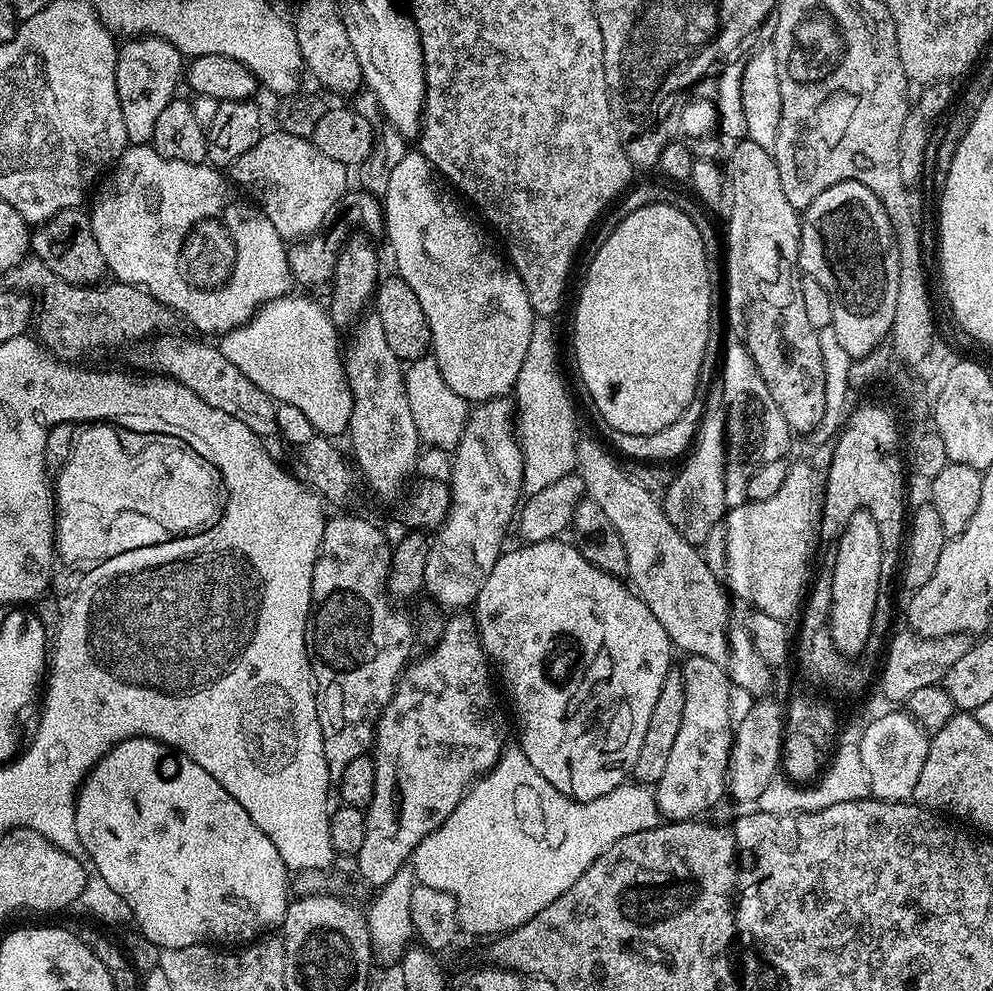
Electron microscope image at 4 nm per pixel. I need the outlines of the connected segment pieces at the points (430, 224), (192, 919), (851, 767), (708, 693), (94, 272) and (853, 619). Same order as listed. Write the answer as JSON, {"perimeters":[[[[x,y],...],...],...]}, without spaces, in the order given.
{"perimeters":[[[[408,150],[398,166],[390,173],[390,182],[387,183],[386,192],[382,197],[382,207],[384,210],[383,231],[388,231],[388,244],[392,247],[392,256],[396,259],[395,271],[399,277],[404,279],[418,298],[418,303],[422,306],[422,311],[429,323],[430,334],[432,335],[430,354],[438,364],[438,370],[441,371],[442,378],[446,380],[447,386],[455,394],[461,396],[467,402],[483,402],[485,400],[499,400],[507,397],[516,387],[518,370],[521,369],[522,360],[525,357],[526,350],[529,349],[530,332],[534,321],[534,313],[530,306],[530,298],[522,286],[520,276],[511,267],[506,266],[506,260],[503,255],[500,256],[492,249],[490,241],[484,237],[484,232],[455,204],[452,200],[443,200],[440,192],[436,189],[436,184],[432,181],[434,169],[429,164],[428,159],[418,150]]],[[[131,736],[121,744],[115,744],[102,759],[91,768],[84,777],[80,791],[76,793],[76,833],[84,847],[84,856],[90,861],[95,875],[100,876],[130,906],[132,920],[140,927],[140,932],[152,944],[157,944],[157,949],[181,948],[195,944],[211,944],[213,946],[247,946],[263,937],[271,928],[279,929],[284,923],[284,915],[290,903],[290,870],[282,862],[282,854],[258,830],[254,818],[222,790],[222,786],[215,778],[210,778],[198,762],[194,762],[182,752],[177,752],[168,744],[151,740],[148,736]]],[[[855,741],[839,743],[833,754],[832,762],[829,761],[824,772],[810,785],[796,785],[783,773],[778,772],[770,780],[769,785],[764,787],[762,794],[751,800],[748,805],[749,811],[792,815],[796,812],[817,812],[840,802],[867,799],[871,795],[870,782],[867,777],[866,766],[862,763],[859,745]]],[[[688,656],[685,661],[682,675],[686,702],[682,705],[682,726],[674,738],[666,770],[654,785],[656,805],[661,817],[668,822],[703,817],[703,812],[710,811],[720,799],[725,799],[732,738],[754,699],[742,690],[742,686],[730,682],[722,666],[710,662],[710,658]]],[[[81,209],[59,212],[54,218],[39,225],[32,232],[31,251],[58,278],[71,284],[94,286],[101,283],[108,272],[102,250],[94,238],[91,219]]],[[[860,511],[849,520],[834,550],[840,557],[831,561],[832,605],[830,606],[830,634],[834,646],[848,657],[859,657],[872,635],[875,608],[882,593],[882,558],[886,551],[880,537],[879,524],[868,512]]]]}

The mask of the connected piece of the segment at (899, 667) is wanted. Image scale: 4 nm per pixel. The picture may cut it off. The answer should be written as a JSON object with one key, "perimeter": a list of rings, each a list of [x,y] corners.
{"perimeter":[[[911,630],[903,631],[887,641],[886,655],[882,660],[884,673],[878,676],[878,686],[880,682],[880,688],[888,700],[907,702],[914,690],[931,684],[939,685],[950,666],[954,666],[954,662],[958,662],[958,658],[962,658],[962,654],[966,654],[966,650],[970,650],[974,643],[973,637],[968,634],[939,636],[936,640],[929,640]]]}

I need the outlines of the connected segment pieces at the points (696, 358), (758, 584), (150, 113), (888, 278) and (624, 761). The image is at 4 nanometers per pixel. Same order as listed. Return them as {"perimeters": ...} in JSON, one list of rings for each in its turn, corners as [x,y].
{"perimeters":[[[[647,204],[634,214],[626,214],[618,226],[600,243],[596,253],[587,261],[588,273],[584,276],[584,285],[580,288],[580,297],[576,300],[576,321],[572,324],[572,344],[576,347],[576,368],[580,371],[580,380],[588,391],[594,407],[609,424],[612,432],[622,434],[654,434],[666,430],[690,406],[702,366],[702,354],[706,354],[708,331],[710,330],[710,270],[706,270],[706,250],[702,250],[702,238],[698,229],[682,210],[665,204]]],[[[793,463],[786,474],[786,482],[782,482],[781,488],[771,498],[748,500],[739,504],[728,511],[722,523],[714,526],[707,542],[702,546],[704,561],[716,577],[723,577],[727,591],[735,599],[737,596],[738,599],[745,600],[745,605],[762,610],[762,614],[771,614],[779,620],[791,621],[801,611],[810,584],[808,563],[812,560],[812,547],[818,544],[824,490],[825,481],[821,473],[816,473],[808,464]]],[[[157,36],[128,38],[116,53],[116,89],[118,106],[122,106],[122,123],[126,126],[129,145],[151,145],[158,117],[172,100],[177,99],[176,87],[186,72],[185,57],[170,42]]],[[[833,182],[830,190],[822,190],[822,194],[818,194],[818,198],[803,209],[798,268],[803,275],[821,284],[826,294],[830,294],[830,306],[834,310],[831,328],[834,334],[838,334],[838,343],[853,360],[862,359],[878,347],[890,330],[890,322],[894,320],[894,310],[898,304],[900,256],[897,239],[882,202],[878,202],[878,198],[874,198],[874,194],[870,194],[862,182]]],[[[551,538],[551,539],[548,539],[548,540],[542,540],[542,541],[540,541],[540,542],[538,542],[538,543],[537,543],[537,544],[529,544],[529,543],[527,543],[527,542],[524,542],[524,543],[521,543],[521,544],[520,544],[520,545],[519,545],[519,546],[520,546],[520,547],[521,547],[521,548],[516,548],[516,549],[514,549],[514,550],[513,550],[513,552],[508,552],[508,551],[505,551],[505,552],[504,552],[504,553],[503,553],[503,554],[502,554],[502,555],[500,555],[500,557],[499,557],[499,558],[498,558],[498,562],[497,562],[497,563],[496,563],[496,565],[495,565],[495,566],[494,566],[494,570],[490,570],[490,578],[486,578],[486,582],[485,582],[485,583],[484,583],[484,585],[483,585],[483,586],[482,586],[482,590],[481,590],[481,591],[480,591],[480,592],[479,592],[479,594],[477,594],[477,595],[476,595],[476,599],[475,599],[475,601],[474,601],[474,609],[475,609],[475,608],[476,608],[476,612],[475,612],[475,611],[474,611],[474,619],[475,619],[475,622],[476,622],[476,629],[477,629],[477,630],[478,630],[478,634],[479,634],[479,635],[480,635],[480,644],[481,644],[481,645],[482,645],[482,646],[483,646],[483,648],[484,648],[484,654],[485,654],[485,657],[487,657],[487,659],[488,659],[488,660],[489,660],[489,661],[490,661],[490,664],[491,664],[491,667],[492,667],[492,668],[493,668],[493,669],[495,669],[495,671],[496,671],[496,668],[497,668],[497,670],[498,670],[498,671],[500,671],[500,680],[501,680],[501,681],[500,681],[500,680],[499,680],[499,683],[500,683],[500,684],[501,684],[501,685],[502,685],[502,688],[503,688],[503,684],[502,684],[502,683],[504,683],[504,688],[505,688],[505,690],[506,690],[506,691],[508,691],[508,696],[509,696],[509,698],[510,698],[510,699],[512,699],[512,712],[513,712],[513,714],[514,714],[514,715],[516,715],[516,724],[517,724],[517,726],[518,726],[518,727],[520,727],[520,740],[518,740],[518,746],[519,746],[519,748],[521,748],[521,750],[522,750],[522,751],[524,751],[524,753],[525,753],[525,754],[526,754],[526,758],[530,758],[530,766],[534,766],[534,770],[538,770],[538,774],[542,774],[542,778],[546,778],[546,782],[550,782],[550,786],[554,786],[554,787],[555,787],[555,788],[556,788],[556,789],[557,789],[557,790],[558,790],[558,791],[560,791],[560,793],[562,793],[562,794],[563,794],[563,796],[568,796],[568,797],[570,797],[570,799],[571,799],[571,800],[579,800],[579,801],[581,801],[581,802],[583,802],[583,801],[585,801],[585,800],[593,800],[593,799],[594,799],[594,798],[600,798],[600,797],[601,797],[601,796],[602,796],[602,794],[610,794],[610,790],[614,790],[614,789],[615,789],[615,788],[616,788],[616,787],[618,787],[618,785],[619,785],[619,784],[623,784],[623,783],[625,783],[625,781],[627,781],[627,780],[628,780],[628,779],[629,779],[629,776],[630,776],[630,773],[631,773],[631,770],[632,770],[632,767],[633,767],[633,766],[634,766],[634,762],[635,762],[635,761],[636,761],[636,759],[637,759],[637,758],[638,758],[638,750],[642,750],[642,738],[646,738],[646,730],[647,730],[647,729],[648,729],[648,727],[649,727],[649,726],[650,726],[650,714],[651,714],[651,713],[652,713],[652,711],[653,711],[653,710],[654,710],[654,702],[658,702],[658,694],[662,694],[662,682],[666,682],[666,678],[667,678],[667,677],[668,677],[668,674],[669,674],[669,672],[671,672],[671,671],[673,671],[673,668],[674,668],[674,664],[672,664],[672,652],[673,652],[673,653],[674,653],[674,645],[673,645],[673,643],[672,643],[672,640],[671,640],[671,639],[670,639],[670,637],[669,637],[669,636],[668,636],[668,635],[667,635],[667,634],[666,634],[666,630],[662,630],[662,622],[658,622],[658,618],[654,618],[654,614],[653,614],[653,613],[652,613],[652,611],[651,611],[651,610],[650,610],[650,606],[646,606],[646,602],[645,602],[645,601],[644,601],[644,600],[642,600],[642,599],[640,599],[640,597],[639,597],[639,596],[637,596],[637,595],[636,595],[636,593],[635,593],[635,591],[633,591],[633,589],[632,589],[632,588],[631,588],[631,587],[629,587],[629,585],[628,585],[628,584],[627,584],[627,583],[625,583],[625,581],[624,581],[624,580],[623,580],[623,579],[621,579],[621,577],[619,577],[619,576],[611,576],[611,575],[610,575],[610,574],[609,574],[609,572],[603,572],[603,571],[602,571],[602,570],[598,570],[598,566],[594,566],[594,565],[593,565],[593,564],[591,564],[591,563],[590,563],[590,562],[588,562],[588,561],[587,561],[587,560],[586,560],[586,558],[582,558],[582,554],[581,554],[581,553],[580,553],[580,552],[579,552],[579,551],[578,551],[578,549],[577,549],[577,548],[576,548],[576,546],[575,546],[575,543],[572,543],[572,542],[569,542],[569,541],[568,541],[568,540],[567,540],[567,539],[565,539],[565,540],[566,540],[566,541],[564,541],[564,538]]]]}

